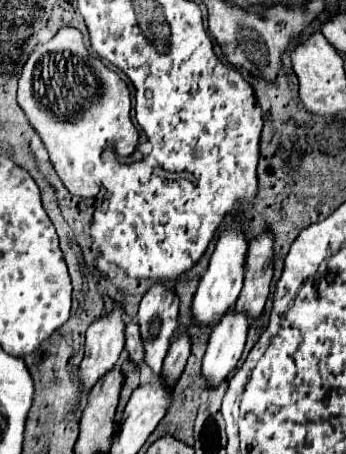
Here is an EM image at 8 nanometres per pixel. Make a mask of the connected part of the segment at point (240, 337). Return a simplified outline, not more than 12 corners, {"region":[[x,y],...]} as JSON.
{"region":[[233,309],[213,327],[203,357],[219,387],[245,347],[247,317]]}

